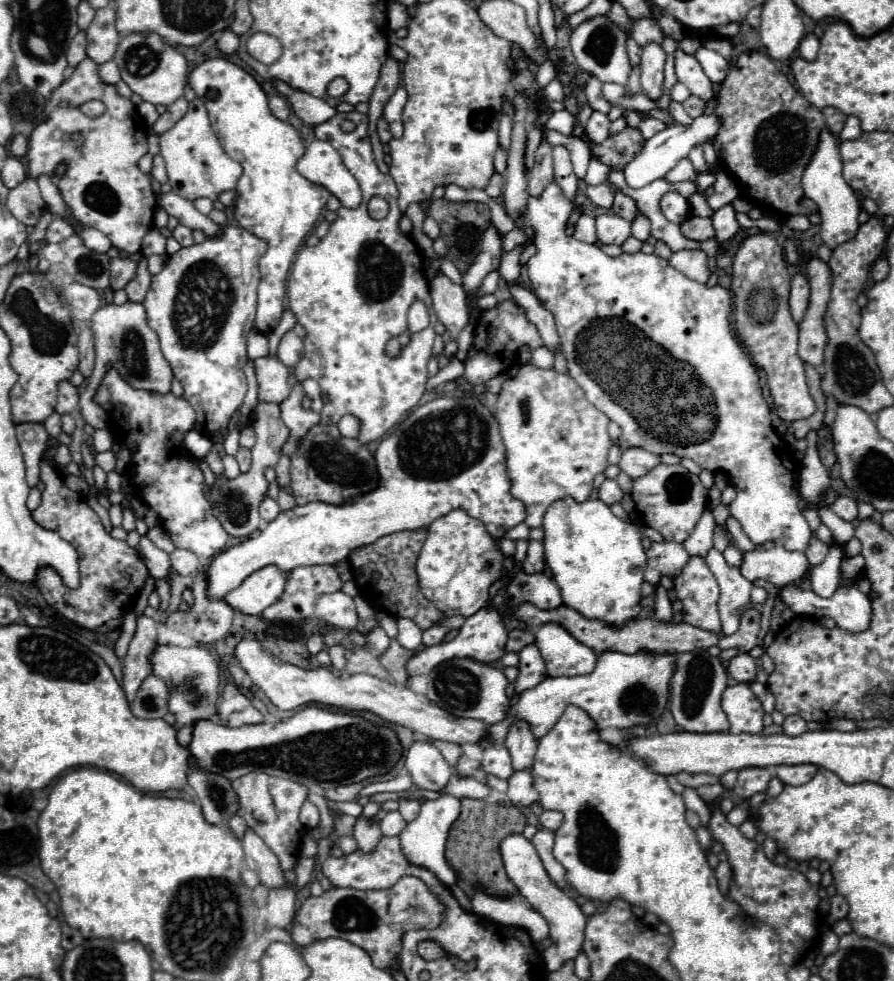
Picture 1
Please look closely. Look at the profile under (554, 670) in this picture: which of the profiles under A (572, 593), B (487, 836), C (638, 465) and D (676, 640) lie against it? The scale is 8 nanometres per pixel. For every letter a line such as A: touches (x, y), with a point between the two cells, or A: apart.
A: apart
B: apart
C: apart
D: touches (570, 634)

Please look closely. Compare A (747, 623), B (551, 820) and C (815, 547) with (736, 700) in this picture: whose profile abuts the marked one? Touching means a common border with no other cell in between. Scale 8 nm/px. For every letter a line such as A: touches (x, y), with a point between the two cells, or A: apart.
A: apart
B: apart
C: apart

